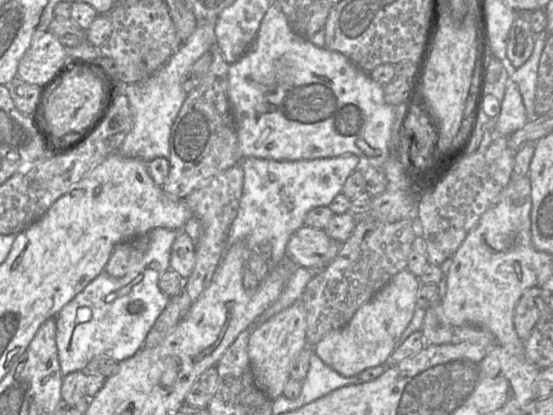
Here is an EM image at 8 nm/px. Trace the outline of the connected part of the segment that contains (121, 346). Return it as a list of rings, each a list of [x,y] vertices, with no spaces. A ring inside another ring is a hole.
[[[168,228],[151,230],[145,254],[129,273],[122,278],[114,278],[105,271],[101,272],[55,316],[55,340],[63,376],[75,371],[85,371],[87,364],[95,357],[109,357],[121,362],[134,356],[142,348],[148,332],[170,300],[160,290],[158,282],[170,269],[171,248],[177,232]],[[125,286],[131,286],[128,294],[108,303],[105,301],[109,294],[118,292]],[[82,307],[90,308],[91,319],[77,323],[76,314]]]

